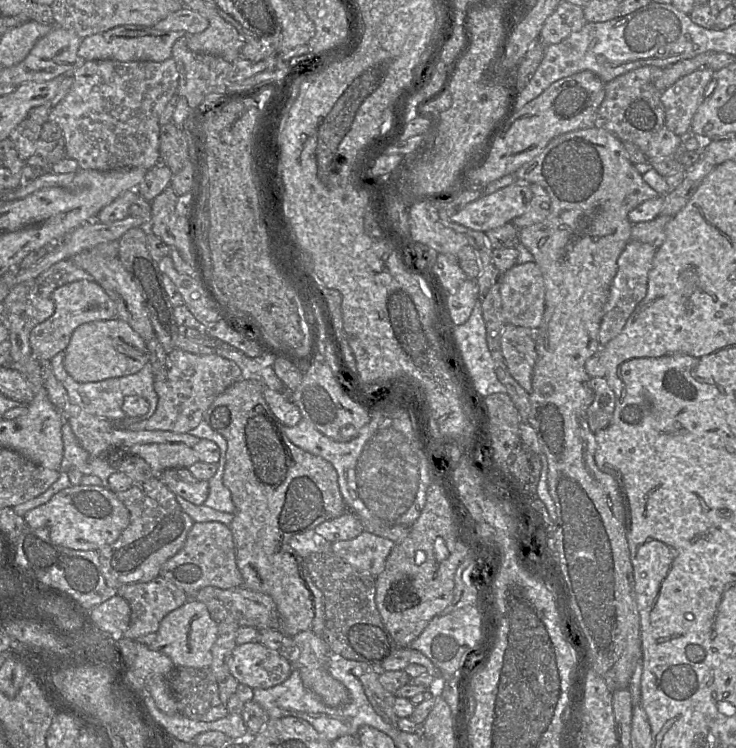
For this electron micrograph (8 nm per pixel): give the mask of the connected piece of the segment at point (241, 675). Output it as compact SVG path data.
M253 641L234 648L229 670L240 684L252 689L267 689L284 682L293 667L277 652Z

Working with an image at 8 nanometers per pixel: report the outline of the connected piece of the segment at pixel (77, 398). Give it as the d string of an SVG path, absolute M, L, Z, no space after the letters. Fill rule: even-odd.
M64 351L57 353L51 359L54 376L67 391L70 402L79 406L85 412L105 418L113 423L120 423L126 417L125 412L122 410L124 398L126 396L137 395L145 398L149 403L148 412L143 416L139 416L139 419L149 419L155 413L158 404L158 395L153 386L154 375L150 362L147 362L139 372L132 375L110 378L99 382L81 383L75 381L67 373L63 361Z

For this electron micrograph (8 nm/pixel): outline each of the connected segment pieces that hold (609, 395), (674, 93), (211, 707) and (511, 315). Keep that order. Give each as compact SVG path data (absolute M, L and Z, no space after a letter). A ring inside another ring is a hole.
M591 377L593 401L587 409L588 426L595 433L609 425L615 409L615 395L605 377Z
M705 66L680 78L661 94L666 127L678 136L690 131L693 116L704 100L715 71Z
M175 666L169 675L169 685L179 713L196 721L211 722L229 714L220 700L218 684L210 666Z
M535 262L515 264L499 277L505 324L538 328L545 309L545 285Z

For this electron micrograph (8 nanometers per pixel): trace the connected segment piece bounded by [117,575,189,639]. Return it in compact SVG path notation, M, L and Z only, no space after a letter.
M160 575L149 582L123 585L117 593L131 608L130 623L123 632L123 637L129 639L156 633L162 619L189 599L180 588Z

